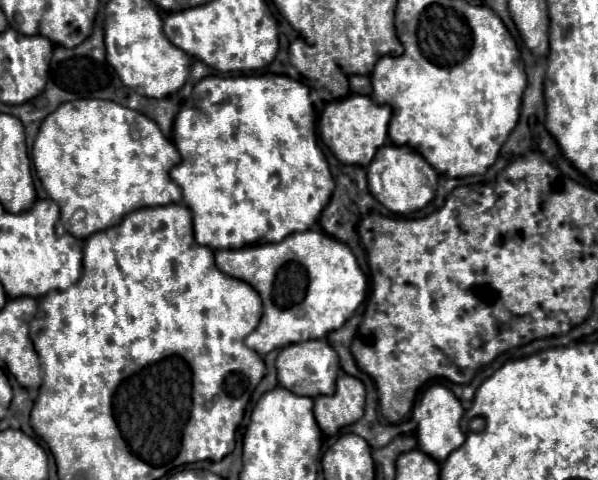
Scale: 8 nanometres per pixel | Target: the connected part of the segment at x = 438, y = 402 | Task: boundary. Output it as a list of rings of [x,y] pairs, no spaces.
[[[431,384],[423,394],[421,400],[415,403],[412,410],[412,417],[418,419],[417,425],[417,446],[425,454],[433,456],[433,460],[443,462],[453,450],[457,450],[465,442],[465,434],[461,432],[461,416],[463,406],[459,398],[443,384]]]

